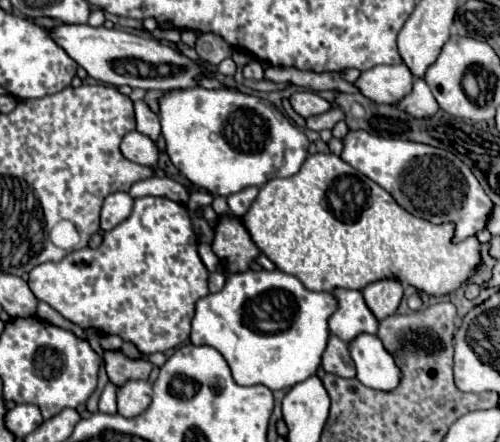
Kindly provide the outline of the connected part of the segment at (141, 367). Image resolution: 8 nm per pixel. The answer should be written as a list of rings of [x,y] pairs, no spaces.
[[[117,350],[117,352],[105,352],[105,368],[109,380],[113,380],[115,386],[121,386],[127,380],[147,380],[153,364],[145,360],[131,360]]]

